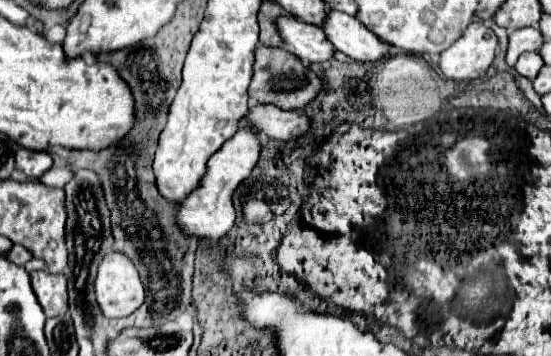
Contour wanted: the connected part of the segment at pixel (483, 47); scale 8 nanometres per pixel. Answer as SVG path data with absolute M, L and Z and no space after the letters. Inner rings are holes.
M472 21L466 31L440 53L440 71L448 79L456 81L472 81L486 75L494 53L498 47L498 39L492 29L484 27L480 21Z

